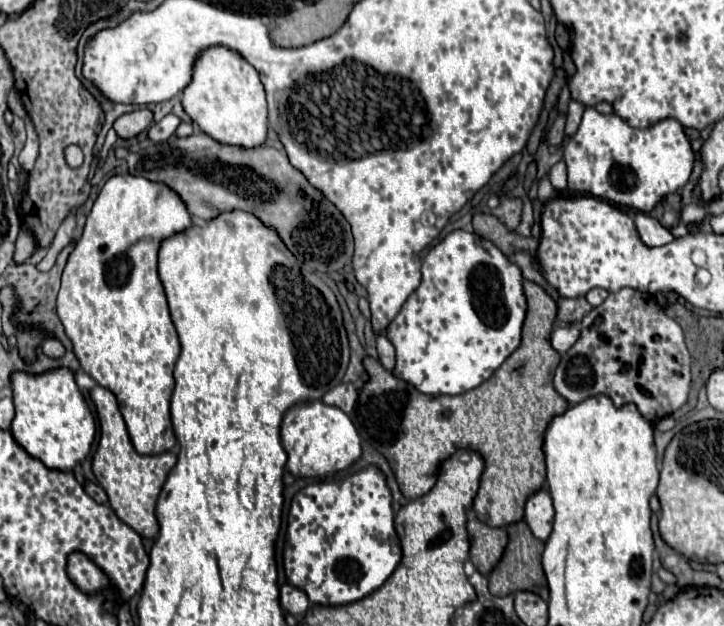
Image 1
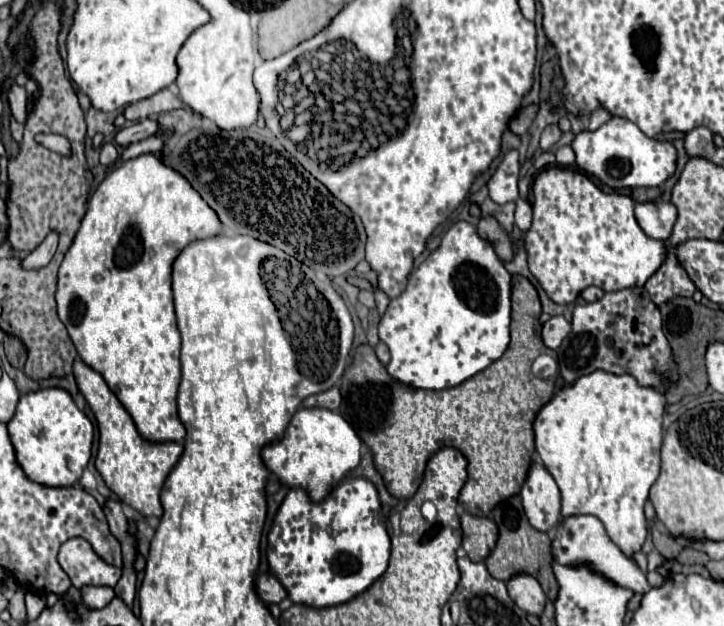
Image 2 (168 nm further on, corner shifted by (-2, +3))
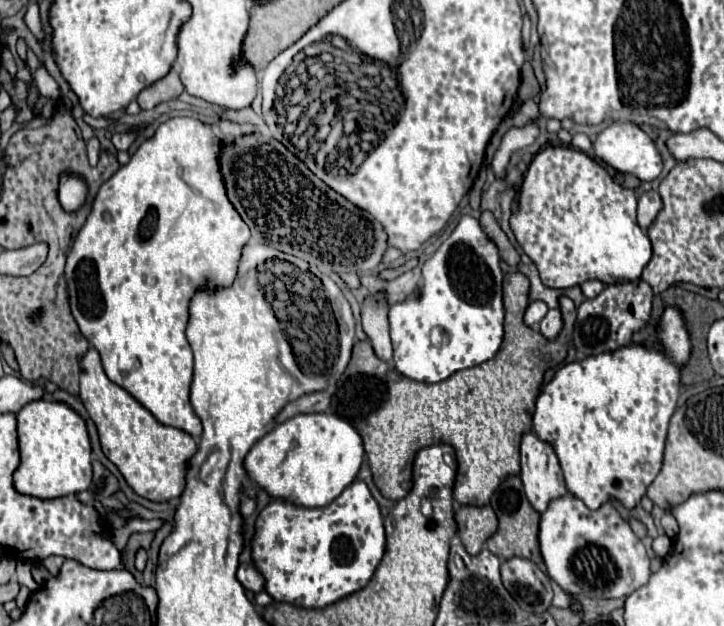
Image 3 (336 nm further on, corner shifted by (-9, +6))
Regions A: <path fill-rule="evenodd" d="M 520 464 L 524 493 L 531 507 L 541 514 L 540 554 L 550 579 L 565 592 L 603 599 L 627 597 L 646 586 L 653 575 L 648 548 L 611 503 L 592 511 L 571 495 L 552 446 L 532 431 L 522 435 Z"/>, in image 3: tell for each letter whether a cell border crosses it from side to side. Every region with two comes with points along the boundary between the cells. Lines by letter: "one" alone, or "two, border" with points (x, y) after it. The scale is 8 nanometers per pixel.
A: two, border (568, 493), (555, 498), (541, 514)

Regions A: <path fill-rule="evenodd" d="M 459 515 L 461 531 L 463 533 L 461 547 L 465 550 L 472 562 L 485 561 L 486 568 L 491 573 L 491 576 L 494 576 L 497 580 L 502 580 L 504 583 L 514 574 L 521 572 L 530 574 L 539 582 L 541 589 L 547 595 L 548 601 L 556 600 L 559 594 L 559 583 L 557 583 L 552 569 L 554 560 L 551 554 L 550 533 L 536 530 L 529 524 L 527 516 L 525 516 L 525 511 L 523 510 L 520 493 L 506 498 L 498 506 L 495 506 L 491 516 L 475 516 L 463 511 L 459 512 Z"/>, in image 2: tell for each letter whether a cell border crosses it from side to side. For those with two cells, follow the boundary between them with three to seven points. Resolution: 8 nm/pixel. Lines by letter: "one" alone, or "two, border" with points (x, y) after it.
A: two, border (491, 515), (498, 534), (496, 543), (485, 560)

